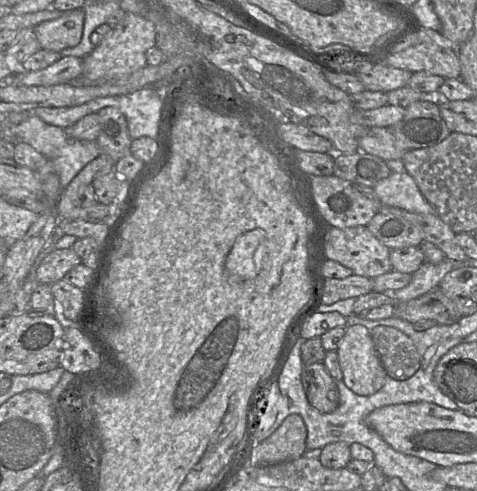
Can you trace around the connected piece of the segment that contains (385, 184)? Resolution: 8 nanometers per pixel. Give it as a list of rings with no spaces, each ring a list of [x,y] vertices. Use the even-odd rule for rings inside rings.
[[[392,172],[373,189],[383,206],[417,214],[436,214],[433,205],[423,196],[415,180],[407,172]]]

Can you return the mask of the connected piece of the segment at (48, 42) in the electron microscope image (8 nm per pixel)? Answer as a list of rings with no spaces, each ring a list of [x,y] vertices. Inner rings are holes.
[[[79,8],[34,27],[41,49],[60,52],[77,46],[82,38],[84,20],[84,9]]]

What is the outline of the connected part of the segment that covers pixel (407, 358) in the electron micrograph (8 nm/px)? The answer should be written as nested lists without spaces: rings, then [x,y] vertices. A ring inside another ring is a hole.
[[[377,326],[370,330],[375,351],[389,378],[405,381],[420,368],[420,356],[413,341],[398,329]]]

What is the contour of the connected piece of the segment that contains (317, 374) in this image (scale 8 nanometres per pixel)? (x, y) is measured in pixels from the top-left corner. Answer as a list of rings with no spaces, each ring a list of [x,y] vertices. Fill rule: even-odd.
[[[323,362],[304,365],[301,381],[309,403],[321,413],[331,413],[340,405],[337,382]]]

